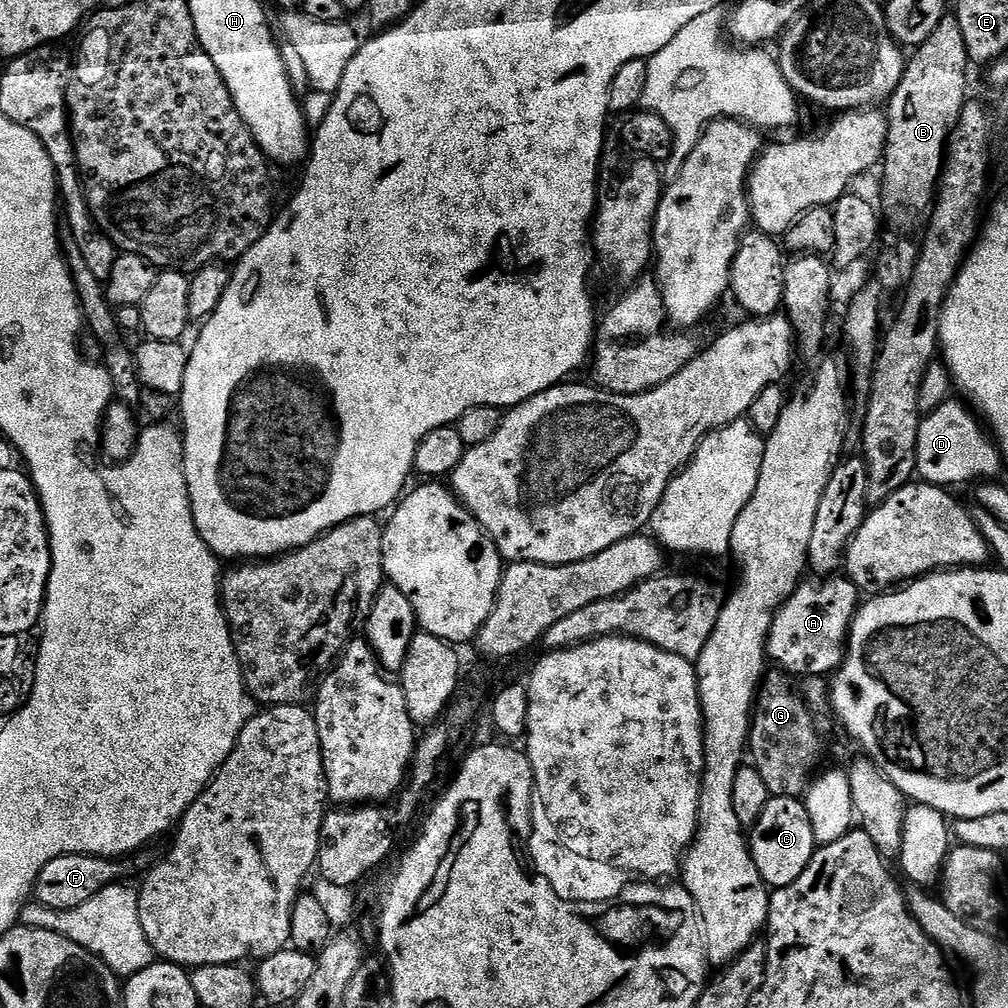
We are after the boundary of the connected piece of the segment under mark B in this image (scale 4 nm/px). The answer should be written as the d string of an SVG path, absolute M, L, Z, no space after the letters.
M949 14L938 22L934 34L926 38L907 57L904 65L904 77L900 85L893 90L886 104L888 118L888 137L884 147L884 208L883 215L888 215L886 224L896 232L912 232L925 223L936 203L936 186L940 182L940 171L944 169L944 158L948 150L948 141L956 129L962 110L970 99L968 93L968 68L970 61L966 50L966 38L962 38L962 26L958 26L955 15Z

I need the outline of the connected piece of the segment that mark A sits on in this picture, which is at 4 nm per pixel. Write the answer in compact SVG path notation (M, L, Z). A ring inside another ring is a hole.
M840 574L827 578L808 578L794 590L794 594L772 618L768 635L767 659L777 669L799 676L831 677L844 664L848 650L848 634L852 631L862 593L853 580Z

